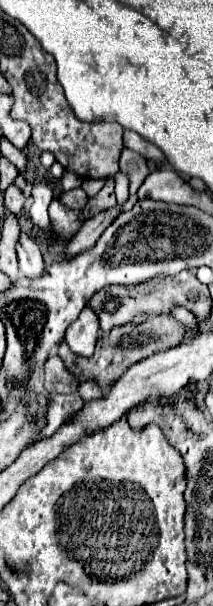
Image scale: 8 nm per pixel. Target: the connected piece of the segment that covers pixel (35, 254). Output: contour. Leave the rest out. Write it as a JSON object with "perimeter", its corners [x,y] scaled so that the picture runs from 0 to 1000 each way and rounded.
{"perimeter":[[[94,381],[85,401],[75,401],[75,417],[85,417],[94,447],[122,457],[188,457],[188,450],[207,450],[197,417],[188,417],[178,404],[113,381]]]}

